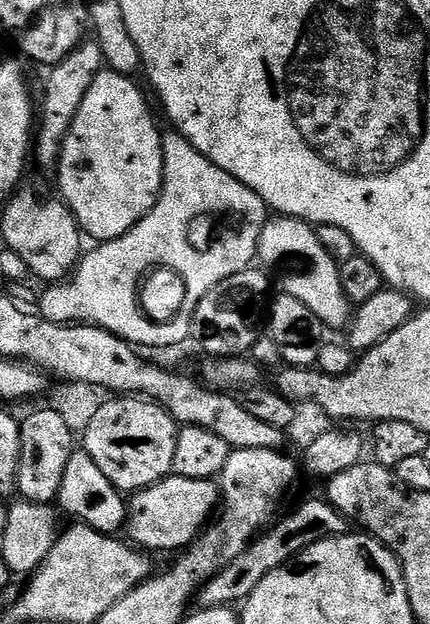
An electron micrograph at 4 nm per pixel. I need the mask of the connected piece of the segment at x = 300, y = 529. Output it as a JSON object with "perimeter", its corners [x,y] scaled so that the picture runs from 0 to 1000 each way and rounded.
{"perimeter":[[[751,796],[744,798],[730,800],[728,804],[707,804],[681,824],[665,825],[660,832],[653,829],[630,848],[607,854],[586,873],[563,885],[563,891],[553,891],[535,904],[526,904],[526,910],[509,913],[481,936],[465,942],[463,970],[467,973],[547,973],[565,966],[567,960],[591,949],[591,942],[600,942],[600,936],[609,936],[609,929],[628,923],[628,917],[637,917],[651,907],[663,907],[688,889],[721,878],[721,872],[740,872],[751,862],[784,862],[791,856],[812,854],[809,832],[798,830],[774,814],[770,804]]]}

